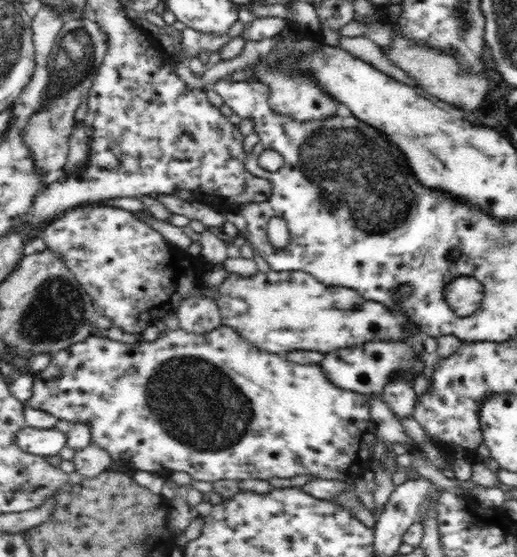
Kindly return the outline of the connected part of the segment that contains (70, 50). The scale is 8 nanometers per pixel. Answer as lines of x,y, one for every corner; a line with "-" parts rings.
91,16
82,18
70,17
64,21
61,30
56,36
52,53
47,57
47,68
51,72
51,80
47,87
48,99
42,109
30,116
30,121
28,121
28,125
24,129
24,135
22,135
24,145
30,150
32,160
34,160
34,168
36,168
36,173
39,173
39,175
45,176
52,171
63,170
66,166
67,156
69,155
70,135
77,123
74,113
76,113
76,109
80,107
80,104
86,101
93,83
93,77
96,75
106,52
107,35
99,28
99,25

